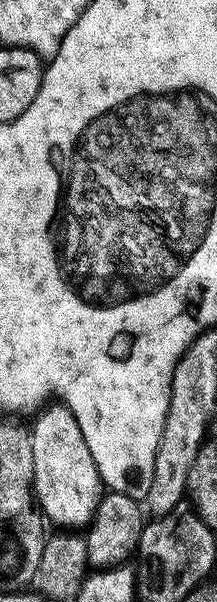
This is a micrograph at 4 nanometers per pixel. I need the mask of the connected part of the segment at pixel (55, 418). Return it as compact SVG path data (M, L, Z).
M63 405L47 406L32 425L34 449L34 485L37 504L49 524L57 523L60 529L76 529L80 523L80 507L95 512L106 494L104 482L96 468L96 459L86 445L86 437L70 409Z

